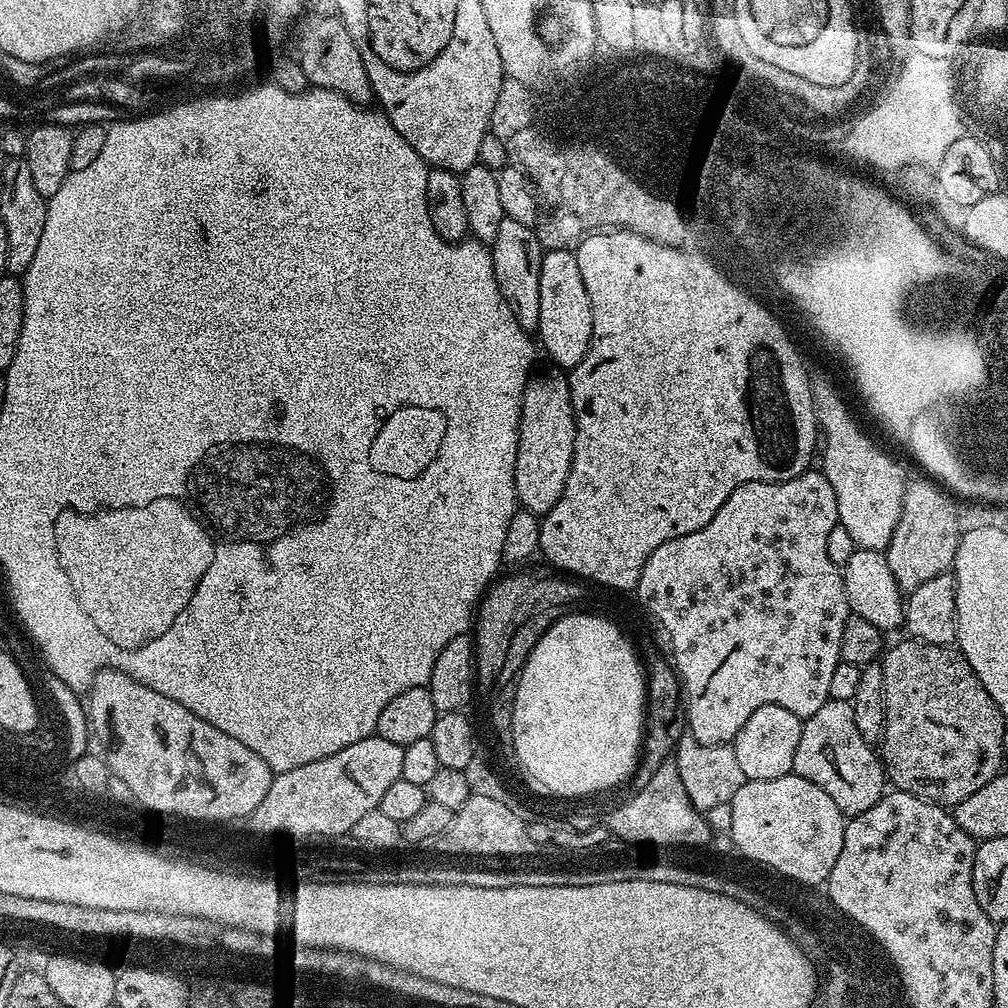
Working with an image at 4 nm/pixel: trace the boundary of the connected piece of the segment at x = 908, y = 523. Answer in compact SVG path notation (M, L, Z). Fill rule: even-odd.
M916 480L904 490L904 505L898 526L894 530L892 540L886 549L890 562L890 570L894 570L894 578L898 582L901 593L913 592L922 582L930 582L938 574L949 571L956 563L956 551L960 545L962 527L960 516L956 513L957 501L943 487L941 489L932 480Z

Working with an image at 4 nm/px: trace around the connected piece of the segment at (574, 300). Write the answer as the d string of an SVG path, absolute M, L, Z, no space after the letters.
M547 250L542 258L538 278L538 340L548 351L555 367L570 370L582 362L592 341L592 307L590 294L586 294L586 282L582 282L582 270L578 270L578 258L572 250Z

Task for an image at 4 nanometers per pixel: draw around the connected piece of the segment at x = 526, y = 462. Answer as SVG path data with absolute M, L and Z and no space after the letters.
M551 370L533 375L524 387L520 407L520 433L518 454L514 466L514 486L519 507L525 512L549 512L562 498L570 462L574 458L576 419L570 398L568 377L563 371Z

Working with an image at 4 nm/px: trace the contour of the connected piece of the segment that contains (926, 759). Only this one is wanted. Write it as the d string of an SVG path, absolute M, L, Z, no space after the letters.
M904 638L901 644L896 644L891 648L892 645L882 656L884 677L886 678L886 698L884 699L886 702L886 718L884 719L884 731L882 733L882 745L884 744L882 763L887 779L893 789L906 794L914 794L930 804L941 806L960 804L966 798L970 798L970 794L974 794L974 790L982 790L982 786L986 786L986 782L990 782L994 777L1001 775L1000 763L1003 762L1004 756L1006 756L1006 749L1002 746L1002 738L1006 735L1006 728L1004 728L1006 718L998 710L994 698L990 698L990 694L986 694L986 686L982 686L980 679L973 674L970 662L960 653L959 647L946 644L927 644L921 640Z

